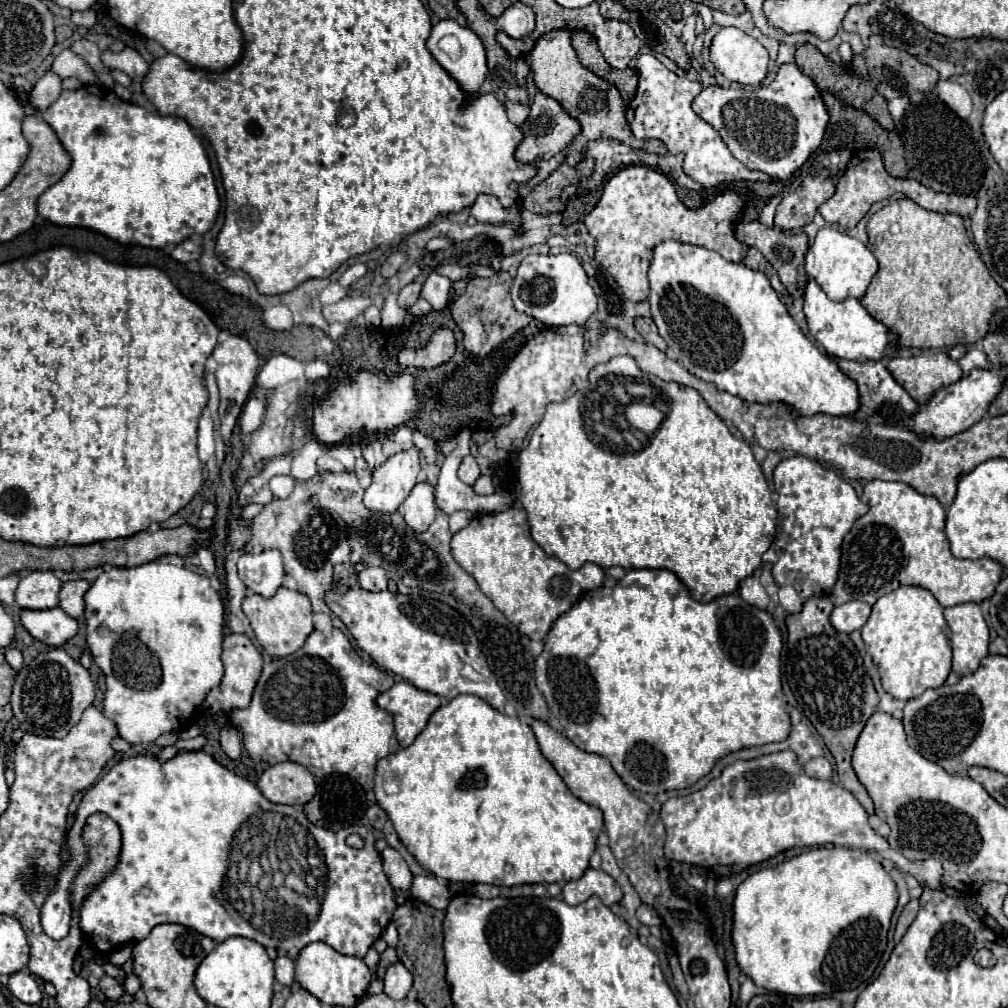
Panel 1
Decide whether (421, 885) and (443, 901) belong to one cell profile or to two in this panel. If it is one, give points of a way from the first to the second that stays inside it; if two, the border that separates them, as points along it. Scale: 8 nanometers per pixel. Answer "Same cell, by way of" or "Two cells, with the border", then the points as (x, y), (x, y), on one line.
Same cell, by way of (432, 887)

